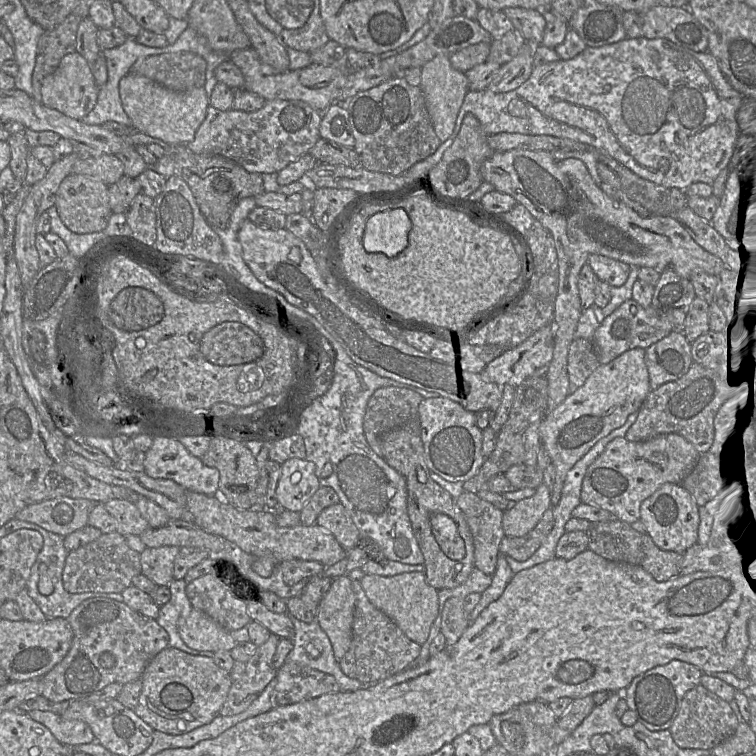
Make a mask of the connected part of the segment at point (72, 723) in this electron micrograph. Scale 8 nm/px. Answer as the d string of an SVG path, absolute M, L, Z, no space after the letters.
M49 711L27 712L31 719L47 727L62 744L75 747L95 740L91 728L81 720L66 720L61 715Z

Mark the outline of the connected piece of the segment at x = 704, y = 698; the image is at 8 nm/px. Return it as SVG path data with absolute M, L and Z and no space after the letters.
M699 684L685 694L670 731L681 748L711 750L732 736L738 725L729 703Z

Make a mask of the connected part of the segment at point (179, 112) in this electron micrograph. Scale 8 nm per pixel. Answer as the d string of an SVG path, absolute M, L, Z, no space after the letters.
M128 73L120 80L119 94L122 107L135 129L172 145L185 145L193 141L209 107L205 88L172 91L135 73Z

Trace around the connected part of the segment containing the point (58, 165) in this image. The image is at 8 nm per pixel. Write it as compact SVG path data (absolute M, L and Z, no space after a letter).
M75 152L67 155L61 160L55 161L48 169L45 177L40 180L39 182L35 183L33 186L31 186L30 193L28 194L27 198L24 201L23 206L21 207L20 211L18 212L16 216L16 223L15 223L15 233L14 233L14 258L16 259L17 266L20 271L21 276L21 282L24 287L27 287L32 279L35 277L35 275L38 273L38 271L41 269L39 264L39 255L38 251L35 246L35 238L36 238L36 226L38 223L38 220L40 216L47 212L47 210L54 206L55 204L55 195L57 192L58 187L60 186L60 183L63 181L63 179L68 176L71 173L71 169L73 165L76 163L76 161L80 158L79 155L77 155Z

